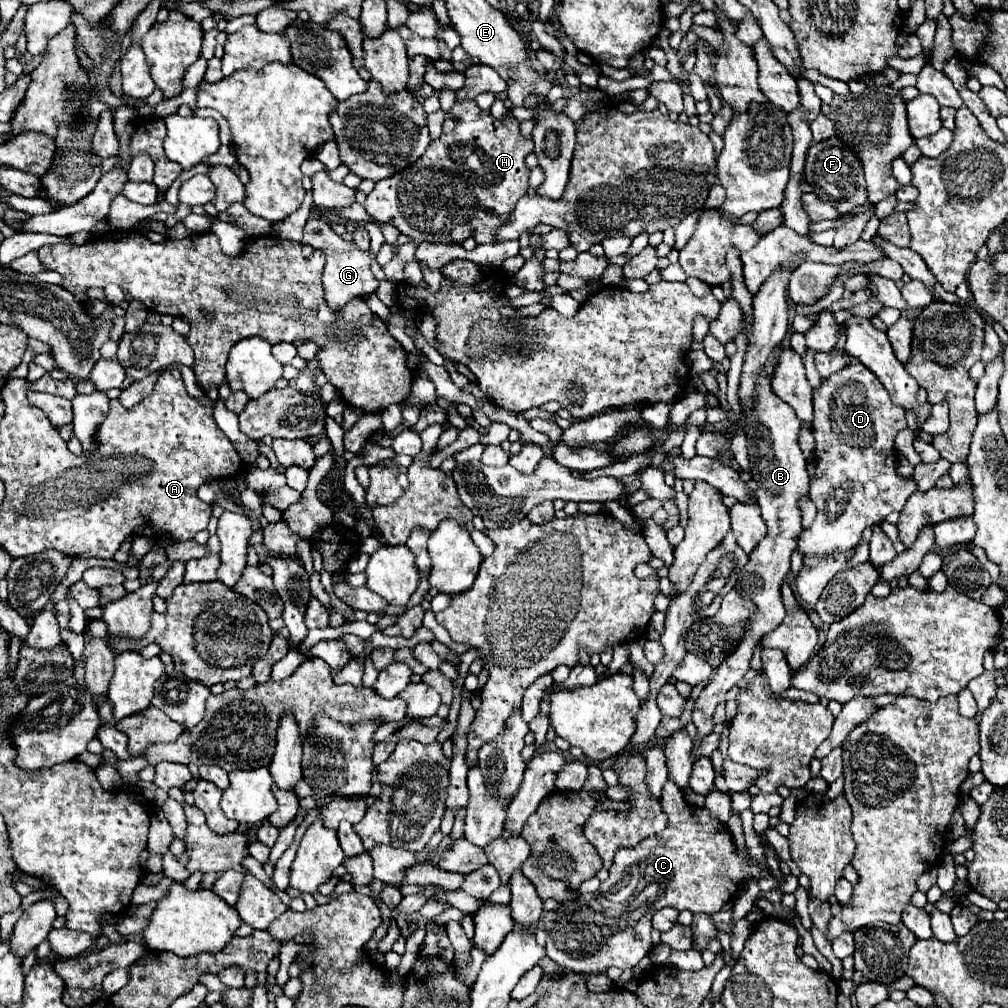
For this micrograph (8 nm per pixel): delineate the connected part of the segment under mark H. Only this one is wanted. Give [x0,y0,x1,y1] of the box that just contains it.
[365,101,533,243]

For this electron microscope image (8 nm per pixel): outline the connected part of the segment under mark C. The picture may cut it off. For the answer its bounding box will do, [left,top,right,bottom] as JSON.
[543,781,771,975]

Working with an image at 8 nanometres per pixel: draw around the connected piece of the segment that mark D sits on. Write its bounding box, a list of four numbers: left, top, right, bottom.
[797,359,915,557]

